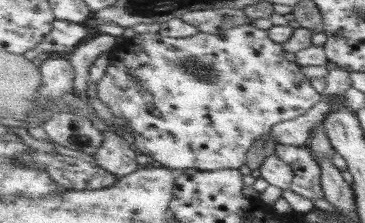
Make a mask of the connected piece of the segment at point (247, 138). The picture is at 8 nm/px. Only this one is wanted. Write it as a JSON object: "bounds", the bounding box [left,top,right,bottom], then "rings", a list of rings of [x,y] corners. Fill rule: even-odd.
{"bounds":[97,24,324,173],"rings":[[[252,24],[227,29],[223,34],[199,32],[196,36],[188,38],[172,38],[159,32],[136,34],[130,40],[124,39],[110,52],[107,70],[97,83],[97,96],[110,108],[114,116],[127,120],[128,128],[134,130],[134,144],[142,153],[152,156],[157,164],[174,169],[178,173],[182,173],[186,168],[195,168],[198,171],[242,168],[246,164],[246,156],[252,144],[265,134],[269,134],[272,126],[306,114],[324,98],[322,94],[316,92],[308,77],[302,74],[300,64],[286,60],[284,50],[283,45],[270,38],[268,30],[260,30]]]}

